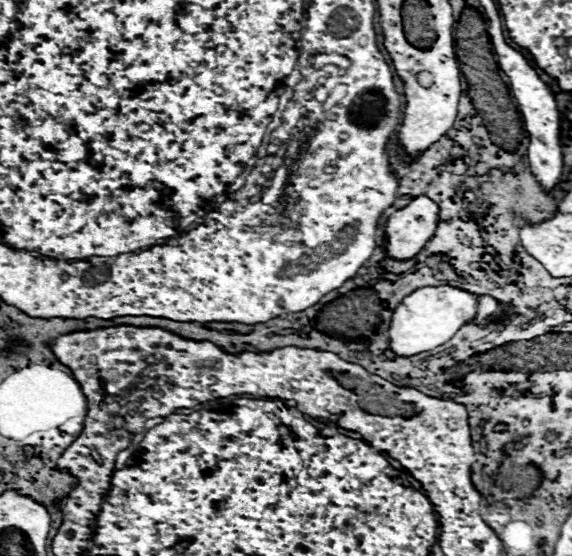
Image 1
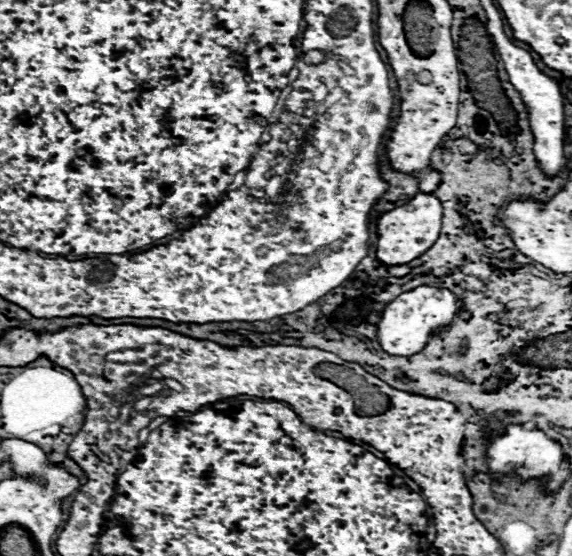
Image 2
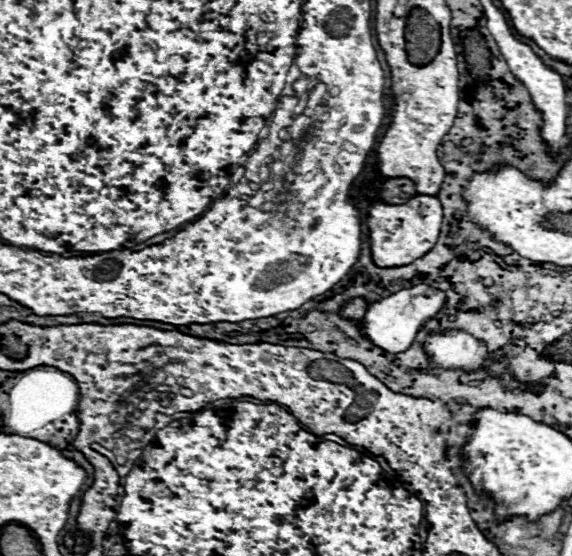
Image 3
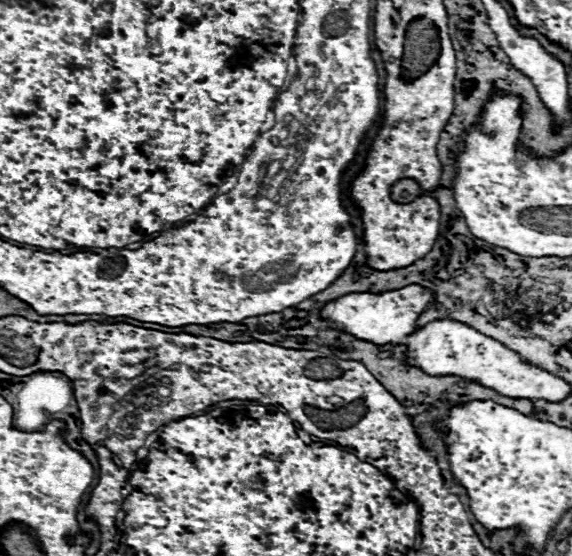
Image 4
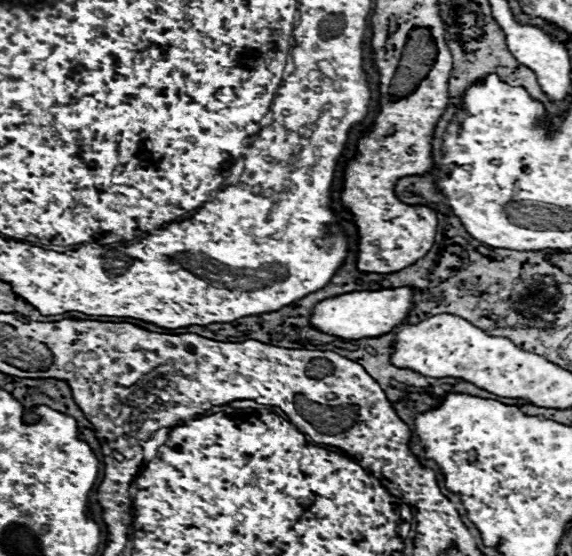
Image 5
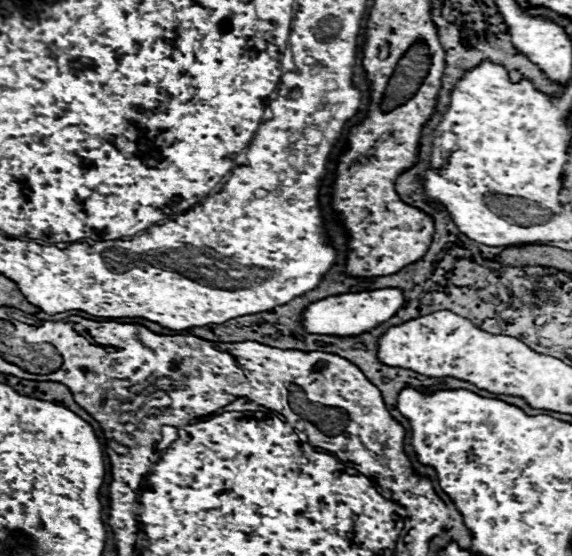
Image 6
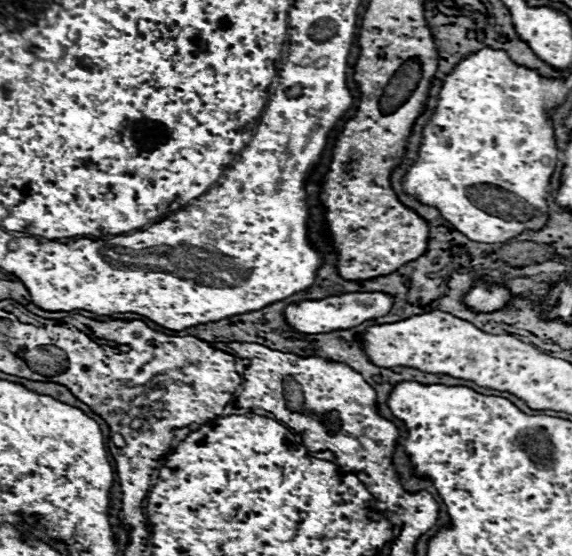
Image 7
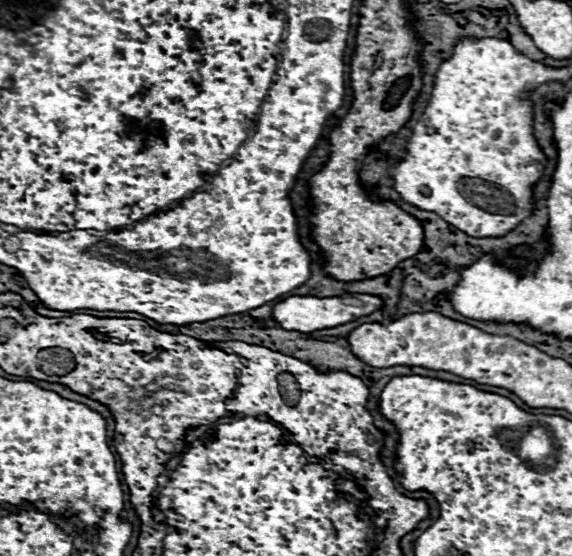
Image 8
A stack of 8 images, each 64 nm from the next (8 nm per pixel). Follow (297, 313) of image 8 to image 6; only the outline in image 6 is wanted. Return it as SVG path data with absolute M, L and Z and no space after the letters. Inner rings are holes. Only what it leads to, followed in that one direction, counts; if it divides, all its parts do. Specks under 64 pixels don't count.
M382 288L370 292L350 292L340 296L328 296L310 304L304 314L306 332L314 334L328 334L328 336L358 336L362 332L372 332L382 322L390 320L404 304L404 292L400 288Z

